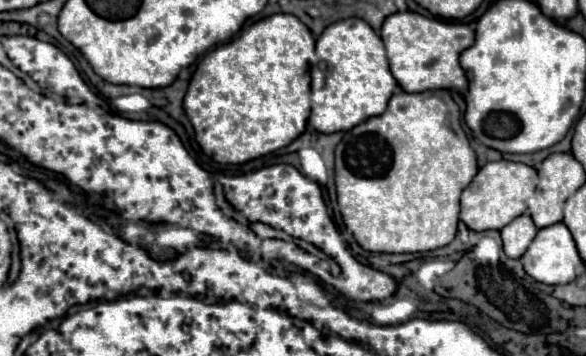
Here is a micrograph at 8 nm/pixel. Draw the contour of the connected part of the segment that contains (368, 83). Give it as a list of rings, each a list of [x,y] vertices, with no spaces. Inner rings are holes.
[[[345,18],[339,22],[333,22],[323,30],[323,34],[317,40],[317,56],[325,64],[315,64],[311,70],[311,116],[309,110],[309,124],[323,134],[339,132],[339,130],[351,130],[353,126],[365,122],[371,116],[379,116],[385,112],[389,98],[393,96],[393,90],[397,88],[397,80],[391,74],[385,46],[379,34],[361,18]]]

